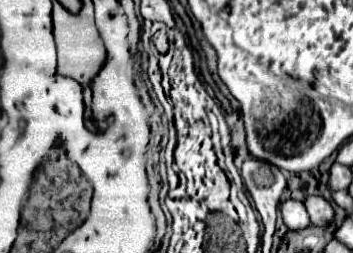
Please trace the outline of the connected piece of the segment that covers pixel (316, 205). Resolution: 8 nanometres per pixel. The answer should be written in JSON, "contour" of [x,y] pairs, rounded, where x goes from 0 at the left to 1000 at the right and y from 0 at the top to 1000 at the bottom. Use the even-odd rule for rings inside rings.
{"contour":[[[873,775],[861,791],[861,814],[867,814],[873,854],[878,854],[878,877],[890,893],[924,893],[946,862],[946,830],[941,830],[935,798],[918,791],[912,775]]]}

